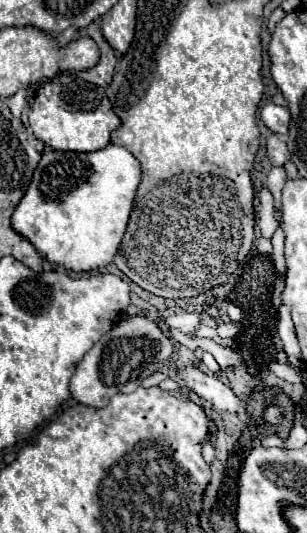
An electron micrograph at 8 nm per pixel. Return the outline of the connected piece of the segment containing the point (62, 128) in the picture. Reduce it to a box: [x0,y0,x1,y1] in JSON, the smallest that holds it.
[30,79,120,151]

